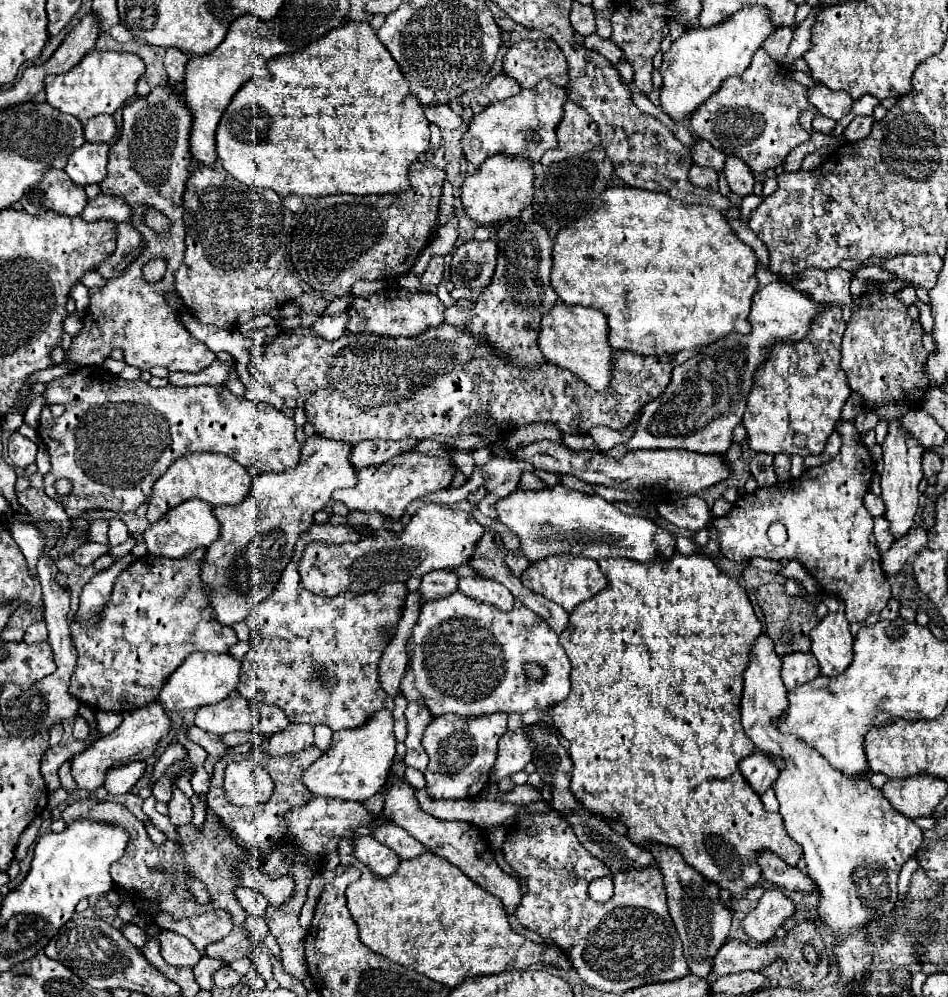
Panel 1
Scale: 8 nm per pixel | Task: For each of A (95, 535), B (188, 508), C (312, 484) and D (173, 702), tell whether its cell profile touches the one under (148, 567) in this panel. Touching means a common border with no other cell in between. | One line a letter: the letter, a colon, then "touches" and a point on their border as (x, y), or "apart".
A: apart
B: touches (175, 558)
C: touches (206, 595)
D: touches (182, 662)

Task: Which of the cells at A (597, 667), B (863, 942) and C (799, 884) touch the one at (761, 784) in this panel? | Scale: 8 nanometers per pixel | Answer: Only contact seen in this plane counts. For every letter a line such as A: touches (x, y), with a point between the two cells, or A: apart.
A: touches (744, 777)
B: touches (775, 780)
C: apart

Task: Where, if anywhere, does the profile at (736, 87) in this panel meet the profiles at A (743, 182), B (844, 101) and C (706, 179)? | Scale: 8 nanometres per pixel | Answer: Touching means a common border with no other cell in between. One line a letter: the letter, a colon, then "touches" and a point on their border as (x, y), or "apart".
A: touches (745, 163)
B: touches (818, 109)
C: apart

